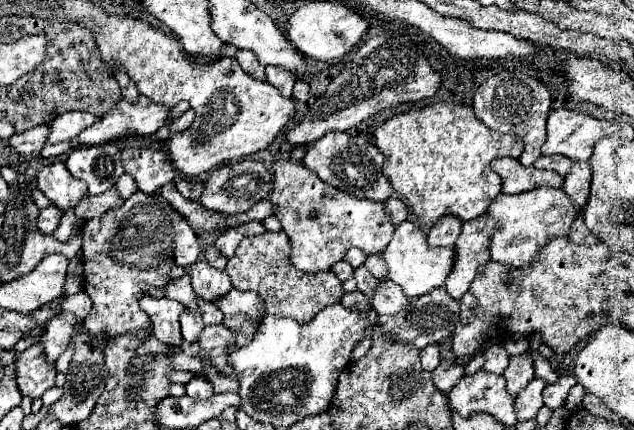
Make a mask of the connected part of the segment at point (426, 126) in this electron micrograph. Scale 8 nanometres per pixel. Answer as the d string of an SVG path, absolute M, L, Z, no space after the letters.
M461 103L411 109L381 123L373 135L375 145L385 155L383 175L403 195L423 227L433 227L441 215L457 215L463 221L483 215L501 193L501 181L503 193L509 195L541 185L557 189L563 185L563 177L555 171L525 167L517 161L523 153L521 137L489 129L471 107Z

